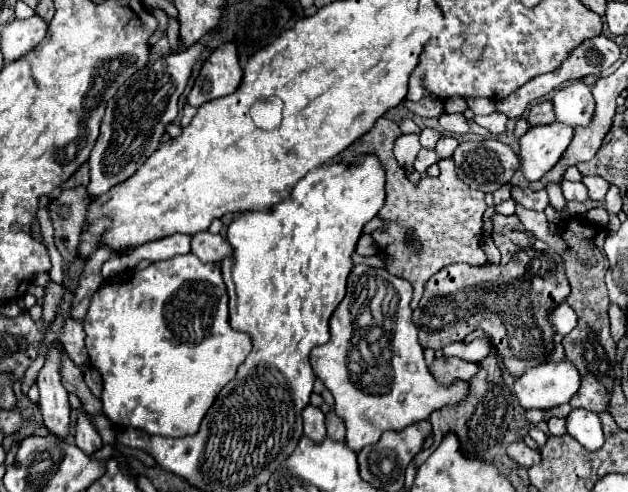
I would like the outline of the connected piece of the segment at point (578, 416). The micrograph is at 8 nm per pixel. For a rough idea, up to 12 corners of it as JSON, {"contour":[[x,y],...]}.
{"contour":[[579,407],[567,421],[567,433],[585,449],[603,445],[597,413]]}

